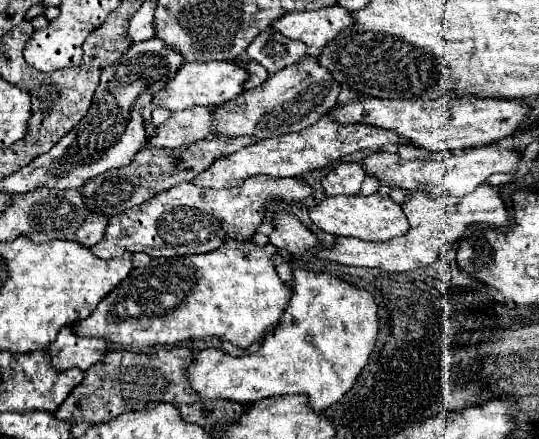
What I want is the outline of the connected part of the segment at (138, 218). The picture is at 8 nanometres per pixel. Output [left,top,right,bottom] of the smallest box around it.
[92,176,312,260]

